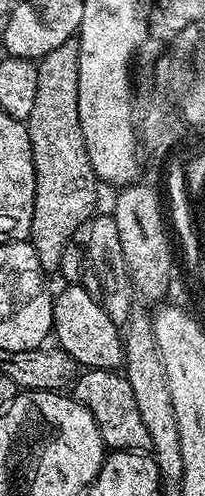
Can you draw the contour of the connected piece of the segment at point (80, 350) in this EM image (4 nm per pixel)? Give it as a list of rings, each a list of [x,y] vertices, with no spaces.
[[[66,284],[63,290],[53,295],[54,300],[54,328],[53,337],[58,337],[57,345],[79,366],[88,370],[118,370],[124,362],[124,338],[120,333],[120,326],[109,318],[103,303],[93,298],[82,284]]]

